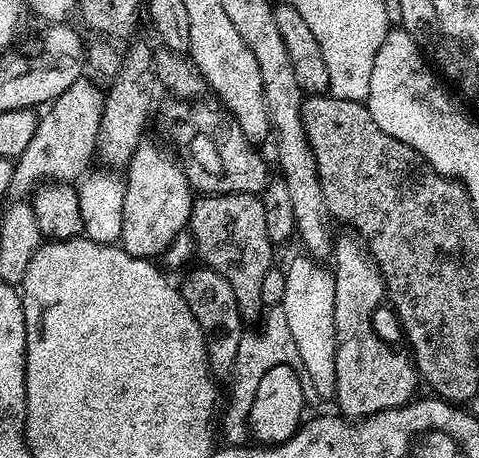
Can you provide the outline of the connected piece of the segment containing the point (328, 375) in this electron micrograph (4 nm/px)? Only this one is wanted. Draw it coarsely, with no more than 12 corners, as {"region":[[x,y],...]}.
{"region":[[285,266],[285,310],[316,397],[336,388],[335,276]]}

